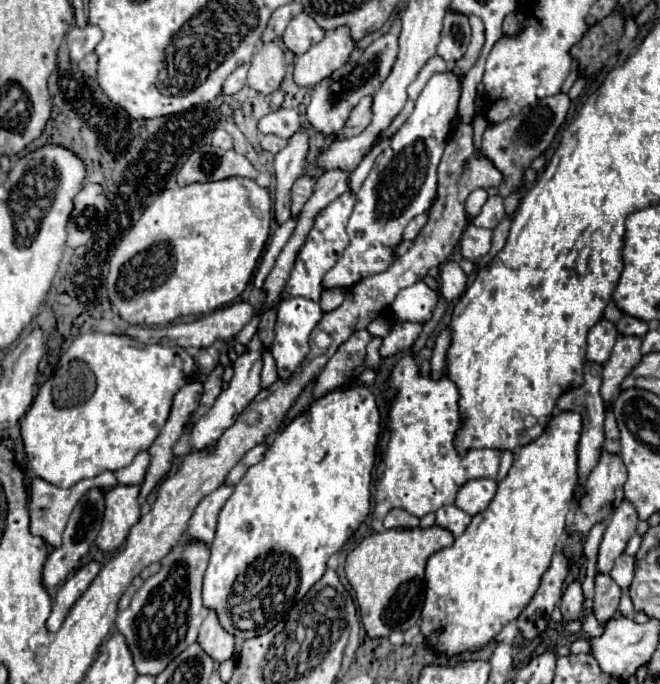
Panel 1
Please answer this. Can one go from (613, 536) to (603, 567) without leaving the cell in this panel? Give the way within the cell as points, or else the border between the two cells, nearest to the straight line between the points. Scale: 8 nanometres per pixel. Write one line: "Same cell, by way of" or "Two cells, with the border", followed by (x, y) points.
Same cell, by way of (605, 551)

